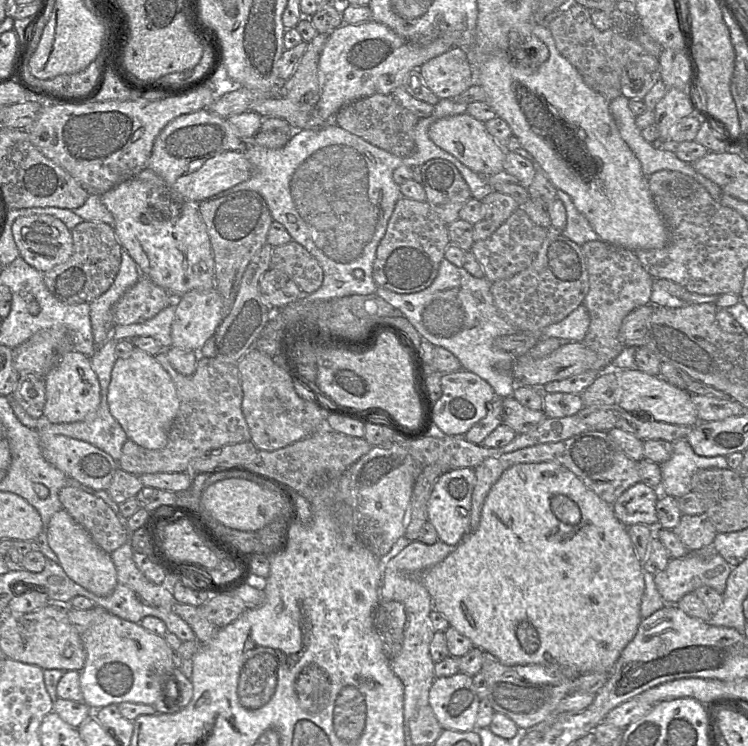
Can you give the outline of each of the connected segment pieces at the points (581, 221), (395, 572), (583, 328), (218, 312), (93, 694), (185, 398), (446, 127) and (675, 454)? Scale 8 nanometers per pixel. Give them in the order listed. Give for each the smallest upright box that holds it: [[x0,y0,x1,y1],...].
[[557,189,600,246],[380,540,455,726],[543,304,590,343],[172,288,223,351],[80,613,175,711],[118,351,251,475],[428,112,506,177],[657,439,729,499]]

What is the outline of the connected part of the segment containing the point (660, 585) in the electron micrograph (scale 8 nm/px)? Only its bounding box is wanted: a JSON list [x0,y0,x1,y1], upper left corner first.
[654,551,732,604]

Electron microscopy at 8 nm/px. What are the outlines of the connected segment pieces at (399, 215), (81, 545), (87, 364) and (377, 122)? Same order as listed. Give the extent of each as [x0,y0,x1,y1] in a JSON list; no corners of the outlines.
[[373,197,450,294],[47,509,117,596],[43,350,100,423],[333,94,419,158]]

